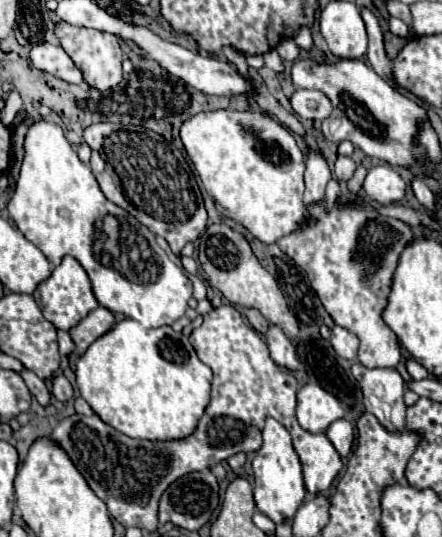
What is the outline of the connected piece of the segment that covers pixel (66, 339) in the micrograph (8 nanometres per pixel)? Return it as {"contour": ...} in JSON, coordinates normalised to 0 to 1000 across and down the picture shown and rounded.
{"contour":[[[129,615],[133,654],[140,663],[156,663],[167,652],[167,639],[149,616]]]}

